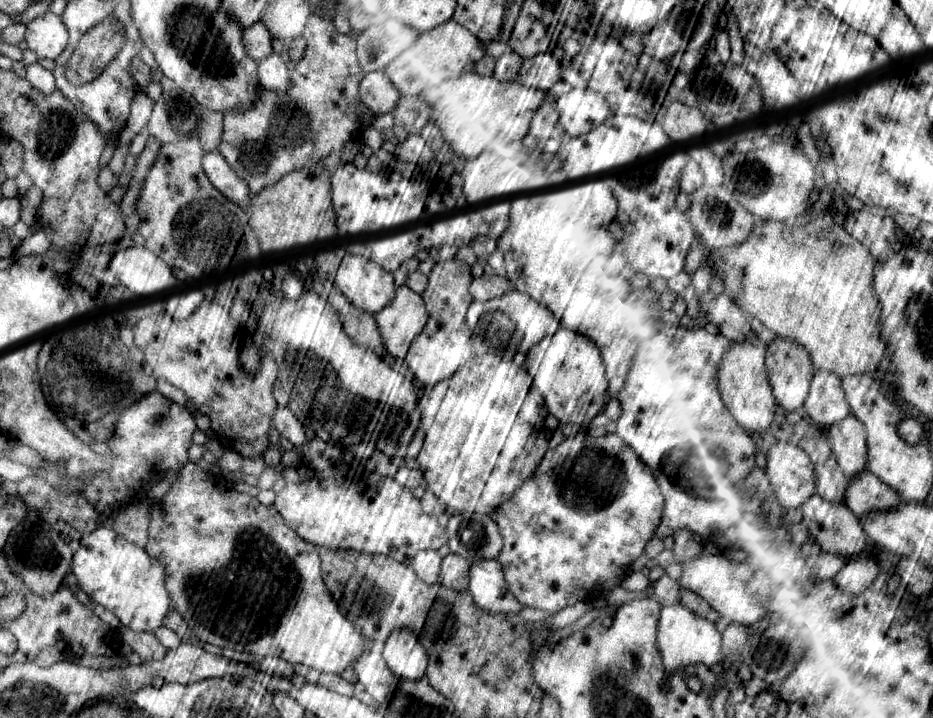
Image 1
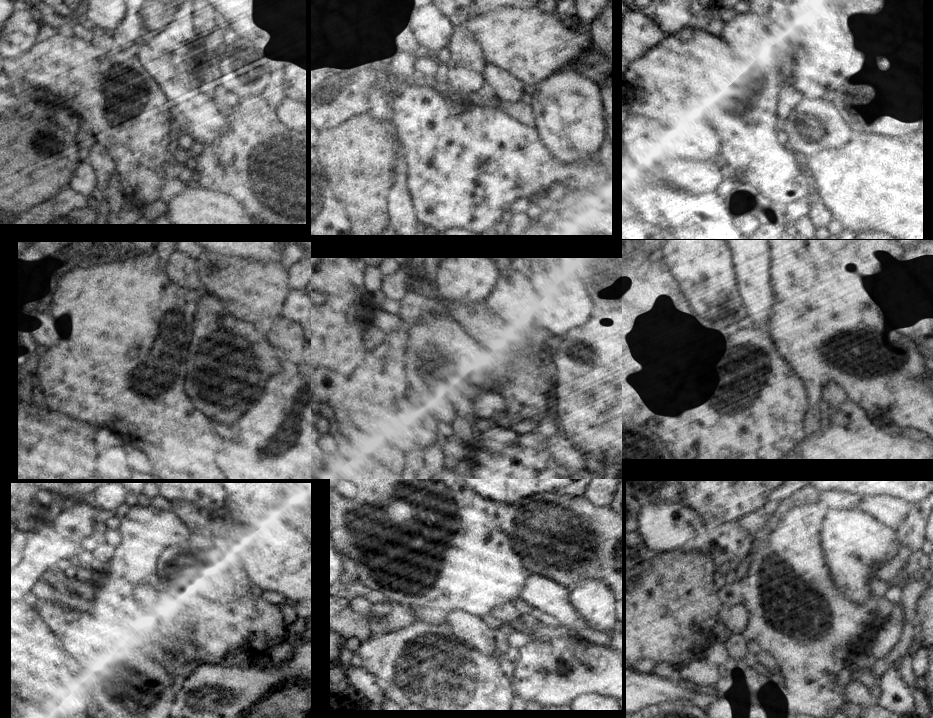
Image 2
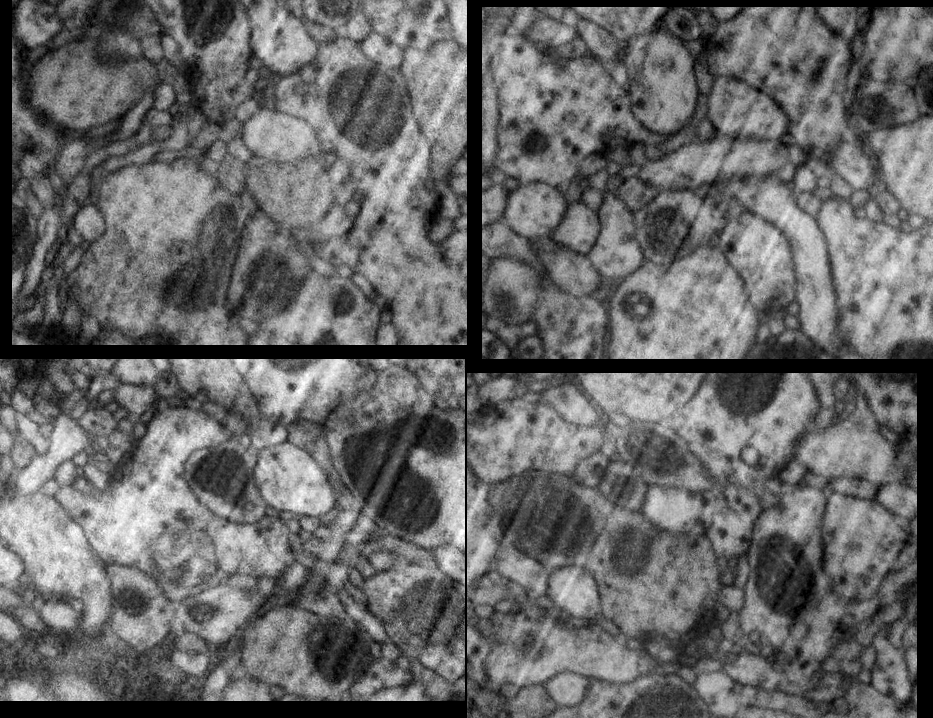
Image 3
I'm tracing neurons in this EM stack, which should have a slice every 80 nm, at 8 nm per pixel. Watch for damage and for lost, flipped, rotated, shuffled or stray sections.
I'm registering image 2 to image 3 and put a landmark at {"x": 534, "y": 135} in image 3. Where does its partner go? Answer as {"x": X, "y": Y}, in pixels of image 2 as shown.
{"x": 446, "y": 184}

